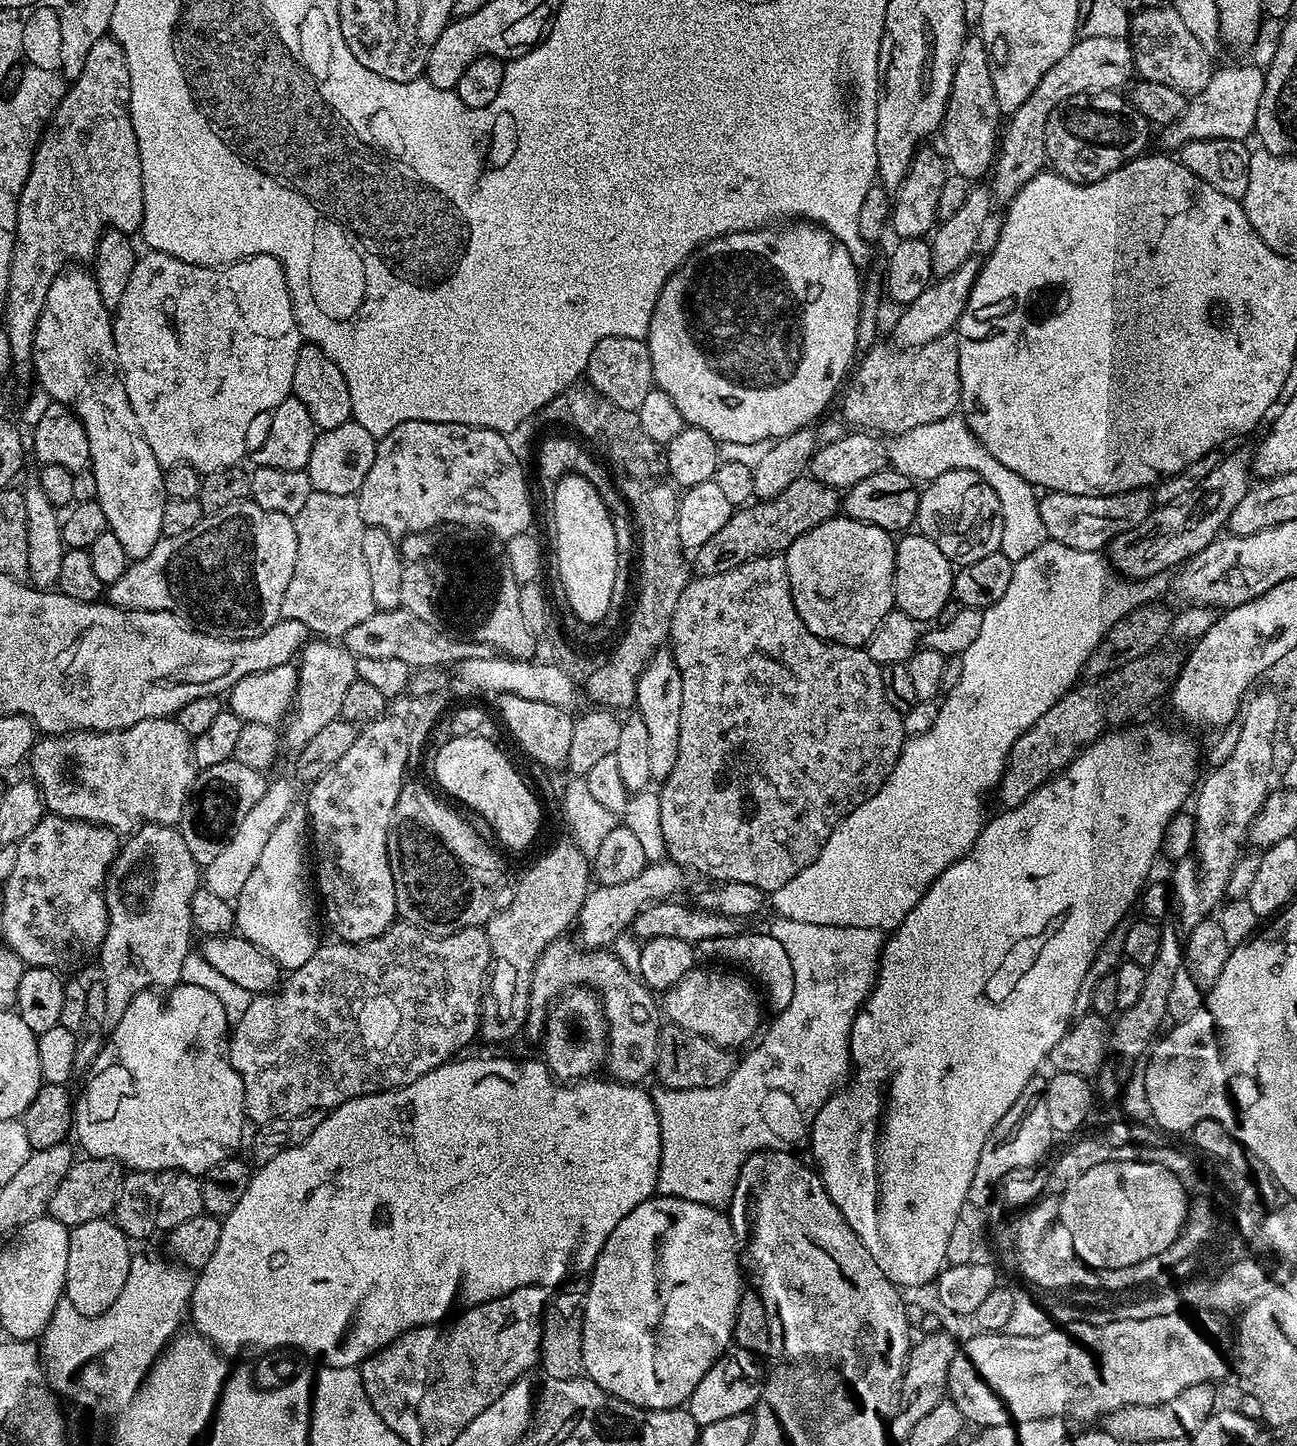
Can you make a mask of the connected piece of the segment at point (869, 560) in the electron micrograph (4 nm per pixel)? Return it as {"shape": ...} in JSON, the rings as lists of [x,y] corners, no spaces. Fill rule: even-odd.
{"shape":[[[833,518],[810,530],[786,549],[788,591],[798,619],[810,634],[845,648],[867,645],[878,622],[893,611],[896,602],[896,540],[893,533],[873,524]]]}

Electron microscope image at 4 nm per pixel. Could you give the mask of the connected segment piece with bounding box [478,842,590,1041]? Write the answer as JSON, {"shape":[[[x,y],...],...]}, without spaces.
{"shape":[[[572,842],[560,844],[552,848],[541,860],[536,861],[519,880],[514,896],[504,912],[495,911],[484,926],[487,941],[492,949],[491,972],[488,976],[488,985],[485,987],[481,999],[481,1008],[492,1008],[488,1012],[488,1024],[480,1024],[479,1039],[508,1040],[520,1032],[520,1027],[528,1020],[530,1013],[530,985],[532,983],[532,967],[535,966],[538,956],[545,946],[553,940],[559,939],[570,924],[579,917],[580,907],[584,904],[584,897],[589,891],[590,860],[584,856],[582,850],[576,848]]]}

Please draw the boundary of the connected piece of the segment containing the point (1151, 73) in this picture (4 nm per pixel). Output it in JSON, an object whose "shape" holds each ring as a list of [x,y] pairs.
{"shape":[[[1140,10],[1131,17],[1128,36],[1132,45],[1134,68],[1143,79],[1162,82],[1162,86],[1170,86],[1191,98],[1212,81],[1213,57],[1204,51],[1198,38],[1190,34],[1190,29],[1175,10],[1164,11]]]}

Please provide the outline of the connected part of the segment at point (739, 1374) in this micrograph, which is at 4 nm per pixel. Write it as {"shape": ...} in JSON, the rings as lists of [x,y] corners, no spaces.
{"shape":[[[729,1347],[710,1366],[710,1370],[698,1382],[694,1394],[686,1405],[688,1413],[694,1418],[694,1422],[701,1426],[722,1422],[722,1418],[742,1416],[751,1413],[756,1403],[761,1400],[764,1390],[765,1373],[760,1372],[760,1364],[755,1355],[744,1348]]]}

